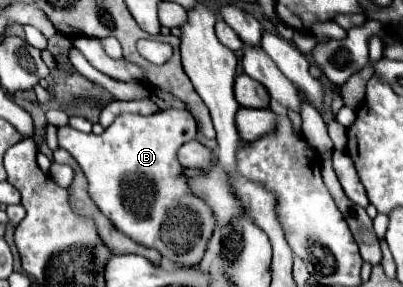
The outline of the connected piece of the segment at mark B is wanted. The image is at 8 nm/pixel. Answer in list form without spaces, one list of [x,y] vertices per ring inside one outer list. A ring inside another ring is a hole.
[[[163,109],[149,117],[119,115],[101,135],[81,133],[69,125],[59,127],[59,147],[67,149],[79,163],[87,179],[89,197],[111,221],[111,225],[123,235],[129,235],[135,243],[157,249],[163,257],[169,257],[173,263],[183,267],[195,267],[201,261],[205,243],[209,241],[209,231],[213,229],[213,215],[209,215],[209,207],[205,207],[205,203],[201,203],[201,199],[189,191],[187,179],[177,163],[177,149],[195,139],[195,129],[195,121],[185,109]]]

